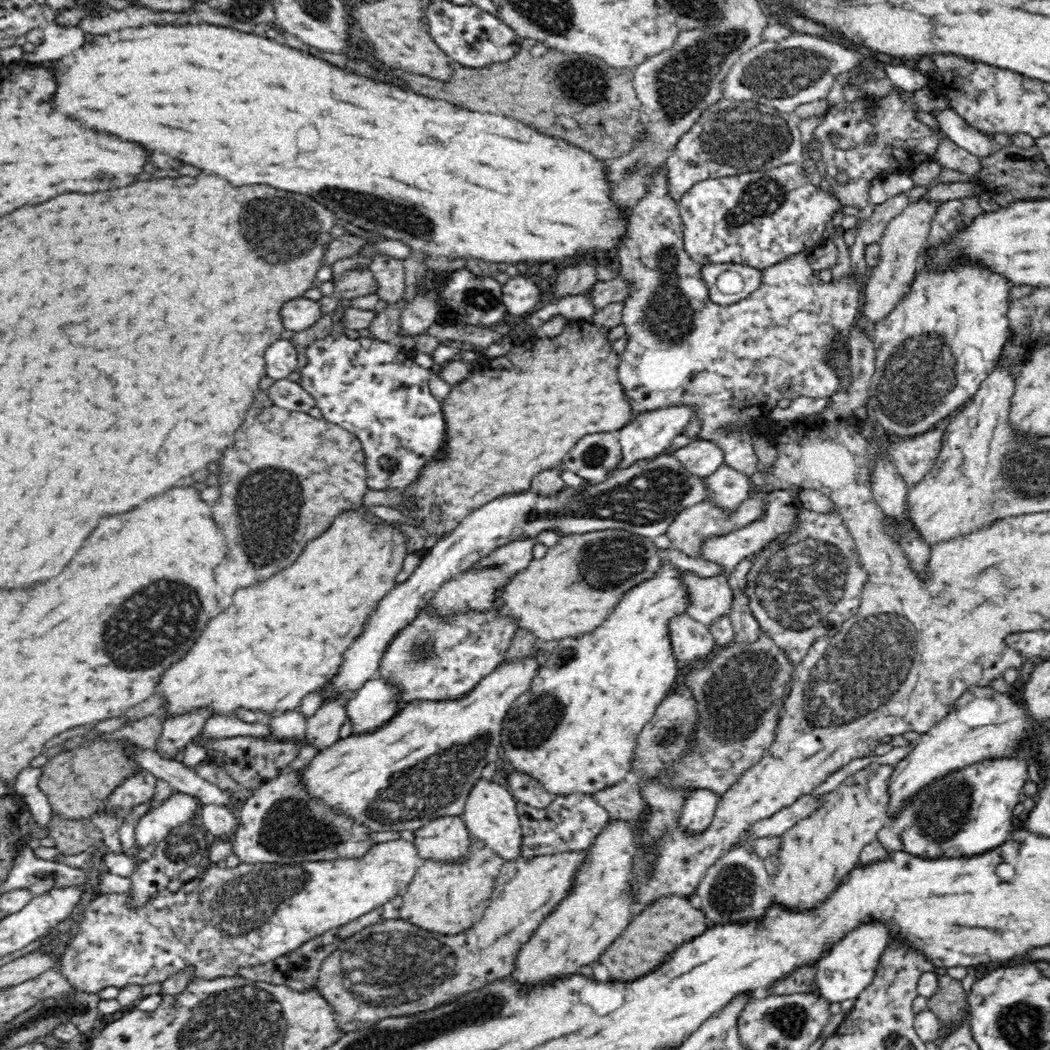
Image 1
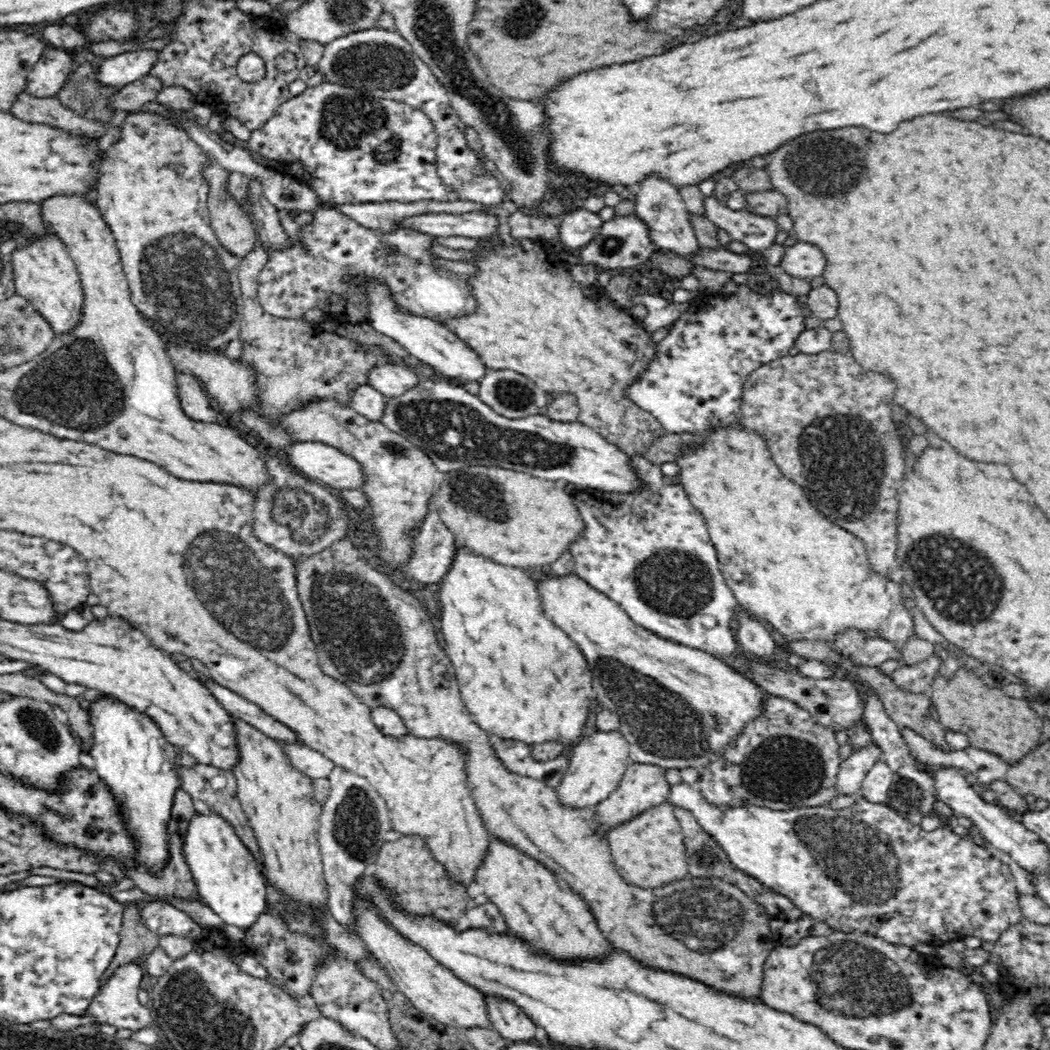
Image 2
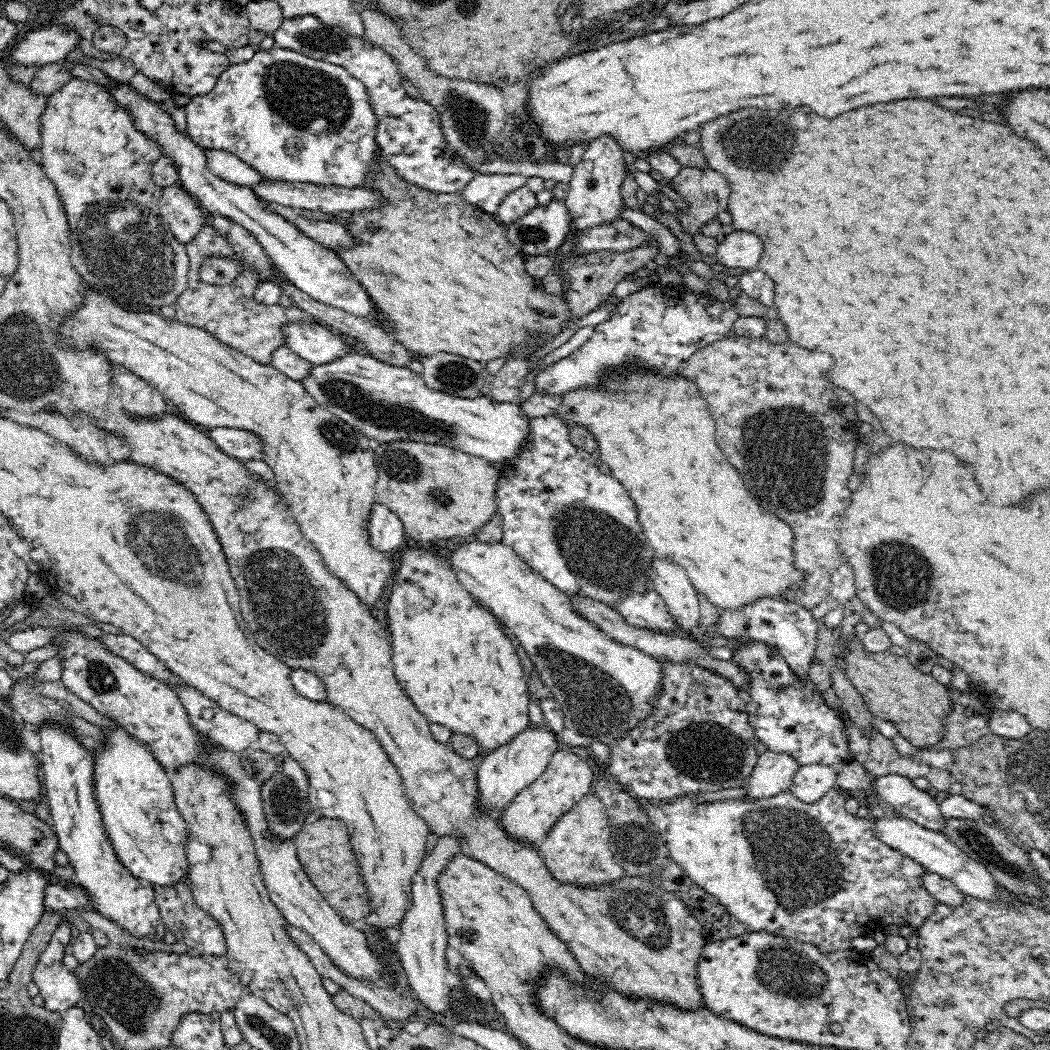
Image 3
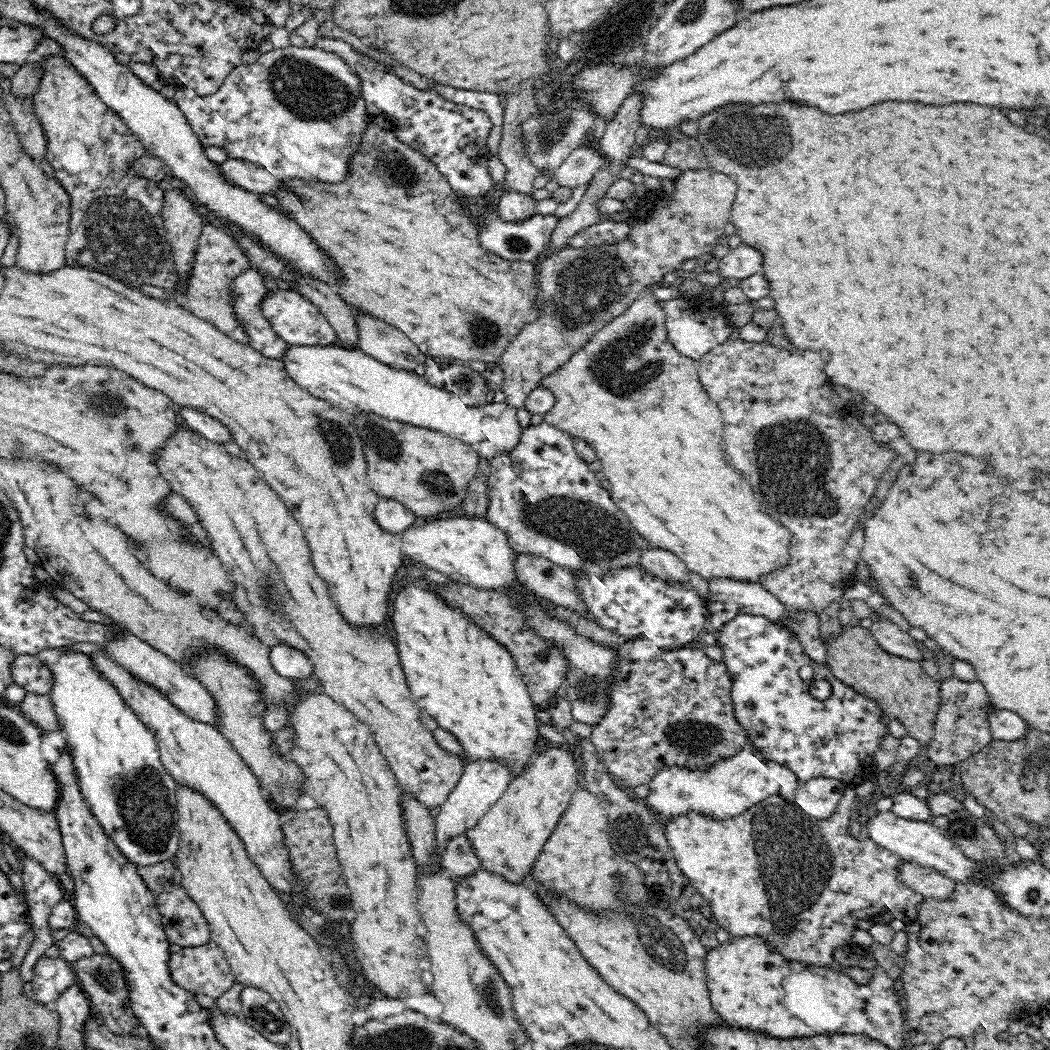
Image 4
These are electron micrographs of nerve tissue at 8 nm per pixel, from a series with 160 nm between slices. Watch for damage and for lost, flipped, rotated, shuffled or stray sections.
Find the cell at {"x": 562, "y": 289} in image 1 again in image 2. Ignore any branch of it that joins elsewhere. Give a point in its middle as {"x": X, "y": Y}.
{"x": 435, "y": 18}

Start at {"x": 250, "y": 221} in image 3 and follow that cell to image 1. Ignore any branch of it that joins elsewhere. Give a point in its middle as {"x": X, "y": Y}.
{"x": 649, "y": 435}

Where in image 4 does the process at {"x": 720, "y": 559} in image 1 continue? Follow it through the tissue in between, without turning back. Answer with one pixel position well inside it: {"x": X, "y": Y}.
{"x": 201, "y": 424}

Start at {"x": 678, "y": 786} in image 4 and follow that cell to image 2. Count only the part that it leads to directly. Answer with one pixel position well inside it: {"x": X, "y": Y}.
{"x": 852, "y": 771}

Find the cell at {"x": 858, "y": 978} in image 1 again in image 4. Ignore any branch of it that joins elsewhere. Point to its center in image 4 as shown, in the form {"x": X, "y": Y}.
{"x": 116, "y": 760}

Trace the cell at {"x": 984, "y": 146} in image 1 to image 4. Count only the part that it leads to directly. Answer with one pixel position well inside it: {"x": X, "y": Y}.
{"x": 15, "y": 43}

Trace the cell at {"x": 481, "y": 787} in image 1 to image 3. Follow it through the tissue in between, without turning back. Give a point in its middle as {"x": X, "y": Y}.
{"x": 513, "y": 766}

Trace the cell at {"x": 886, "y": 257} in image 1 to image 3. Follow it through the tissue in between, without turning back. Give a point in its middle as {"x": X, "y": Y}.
{"x": 177, "y": 210}

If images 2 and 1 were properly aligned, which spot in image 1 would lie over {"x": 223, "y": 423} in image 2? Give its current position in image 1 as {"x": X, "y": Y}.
{"x": 882, "y": 495}

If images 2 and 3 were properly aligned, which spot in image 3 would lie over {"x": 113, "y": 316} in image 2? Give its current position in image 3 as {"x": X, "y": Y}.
{"x": 54, "y": 290}

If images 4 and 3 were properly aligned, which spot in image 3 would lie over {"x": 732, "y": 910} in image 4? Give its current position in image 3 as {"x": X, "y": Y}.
{"x": 738, "y": 917}

